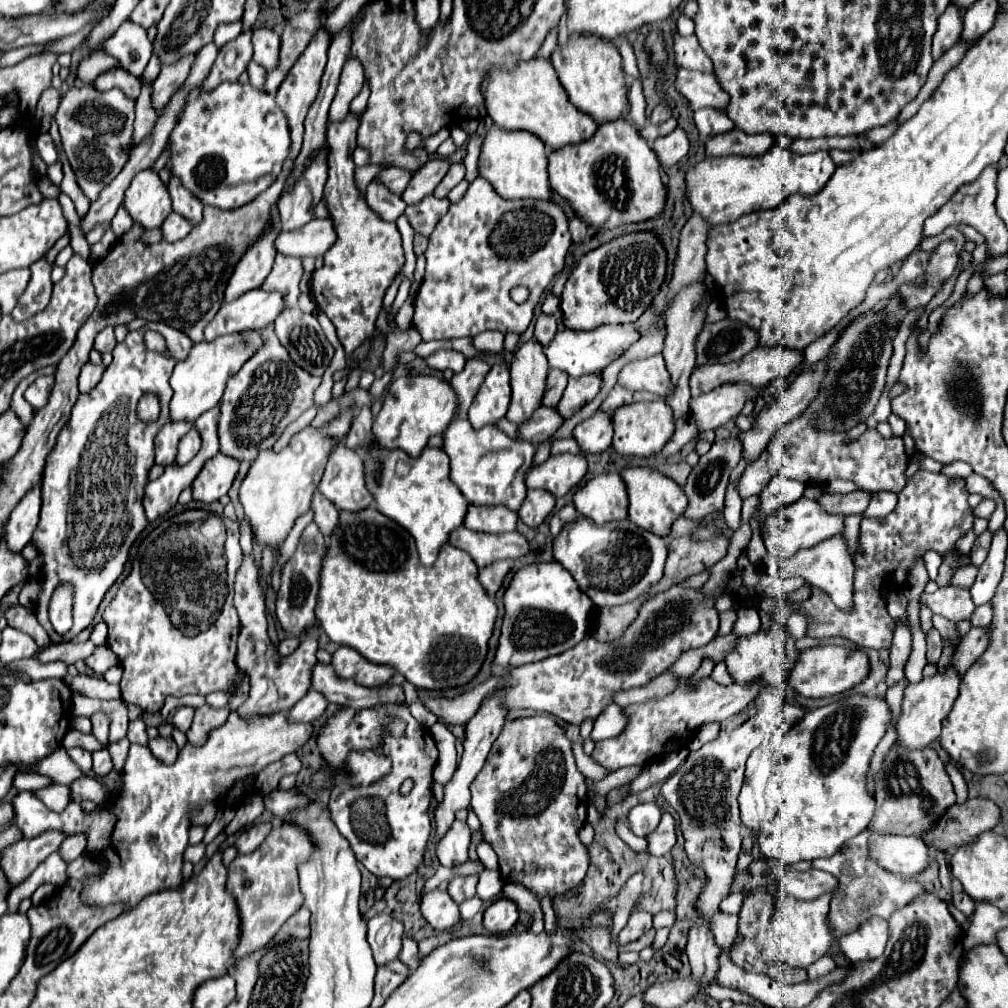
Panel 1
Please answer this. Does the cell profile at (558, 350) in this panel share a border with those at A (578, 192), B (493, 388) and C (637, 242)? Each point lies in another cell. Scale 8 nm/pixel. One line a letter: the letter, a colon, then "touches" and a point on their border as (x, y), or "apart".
A: apart
B: apart
C: touches (599, 325)

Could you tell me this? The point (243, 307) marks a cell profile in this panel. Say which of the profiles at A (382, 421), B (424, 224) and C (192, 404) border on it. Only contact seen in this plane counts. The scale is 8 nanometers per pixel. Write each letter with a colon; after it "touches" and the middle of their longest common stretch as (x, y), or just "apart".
A: apart
B: apart
C: touches (233, 332)

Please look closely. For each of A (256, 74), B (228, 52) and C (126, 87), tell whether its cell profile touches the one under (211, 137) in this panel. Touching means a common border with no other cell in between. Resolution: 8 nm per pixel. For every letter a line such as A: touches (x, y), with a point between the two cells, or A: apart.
A: touches (255, 86)
B: touches (220, 84)
C: apart

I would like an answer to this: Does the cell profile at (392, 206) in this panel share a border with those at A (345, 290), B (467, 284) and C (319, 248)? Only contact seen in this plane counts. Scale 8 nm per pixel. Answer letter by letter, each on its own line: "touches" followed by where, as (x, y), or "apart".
A: touches (376, 212)
B: apart
C: apart

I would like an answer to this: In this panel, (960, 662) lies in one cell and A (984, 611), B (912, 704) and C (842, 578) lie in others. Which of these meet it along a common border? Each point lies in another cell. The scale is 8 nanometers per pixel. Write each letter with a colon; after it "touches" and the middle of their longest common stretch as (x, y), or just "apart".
A: touches (978, 627)
B: touches (955, 670)
C: apart

